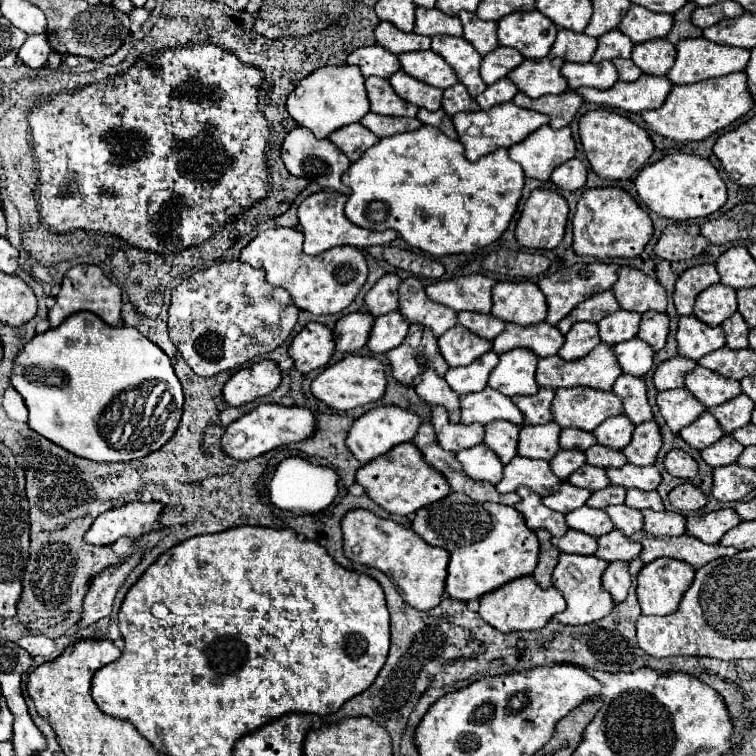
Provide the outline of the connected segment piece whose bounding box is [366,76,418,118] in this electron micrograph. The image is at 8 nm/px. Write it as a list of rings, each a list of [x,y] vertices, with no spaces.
[[[378,76],[366,78],[366,92],[370,100],[370,110],[376,114],[414,118],[418,112],[418,106],[402,100],[386,78],[378,78]]]

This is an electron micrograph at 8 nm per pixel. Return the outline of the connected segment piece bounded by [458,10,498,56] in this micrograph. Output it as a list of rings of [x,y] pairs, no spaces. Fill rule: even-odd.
[[[462,10],[458,14],[464,26],[464,38],[482,54],[486,56],[488,52],[498,48],[498,38],[496,38],[496,22],[484,22],[480,20],[474,12]]]

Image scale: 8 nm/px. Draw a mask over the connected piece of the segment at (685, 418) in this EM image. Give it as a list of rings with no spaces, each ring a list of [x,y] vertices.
[[[686,388],[658,392],[658,408],[674,434],[692,424],[700,412],[704,412],[704,406],[698,404],[698,400]]]

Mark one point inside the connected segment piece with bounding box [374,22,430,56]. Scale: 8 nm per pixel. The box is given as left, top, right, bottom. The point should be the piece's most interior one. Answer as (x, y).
(388, 36)

